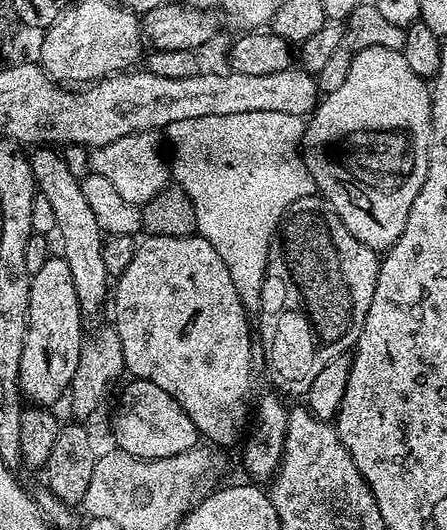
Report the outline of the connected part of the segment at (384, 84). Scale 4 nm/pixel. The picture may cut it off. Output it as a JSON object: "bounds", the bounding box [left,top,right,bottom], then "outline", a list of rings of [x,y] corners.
{"bounds":[301,47,431,252],"outline":[[[370,47],[359,51],[349,65],[349,73],[345,73],[345,81],[337,89],[326,92],[320,98],[316,108],[306,120],[301,140],[303,162],[306,163],[309,173],[313,177],[318,194],[326,199],[336,213],[341,217],[345,229],[357,237],[366,247],[372,247],[375,252],[386,252],[393,246],[397,237],[401,237],[401,229],[405,229],[405,221],[409,221],[409,209],[413,209],[413,201],[417,201],[417,193],[421,193],[421,185],[425,185],[427,176],[427,162],[431,148],[431,87],[428,80],[422,79],[413,69],[409,69],[402,51],[385,49],[384,47]]]}

